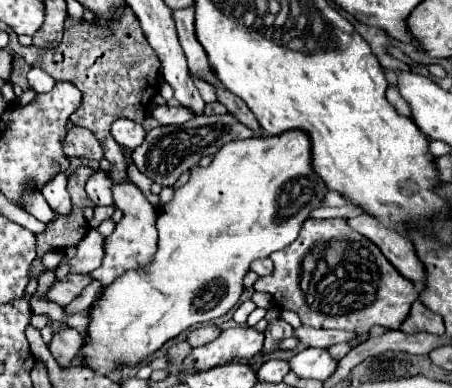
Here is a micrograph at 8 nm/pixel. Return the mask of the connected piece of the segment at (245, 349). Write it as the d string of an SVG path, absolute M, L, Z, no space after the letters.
M249 326L227 328L221 332L217 340L193 348L193 352L187 356L187 360L183 360L183 364L193 368L213 368L233 360L249 360L251 356L261 352L263 340L265 334L255 328Z

